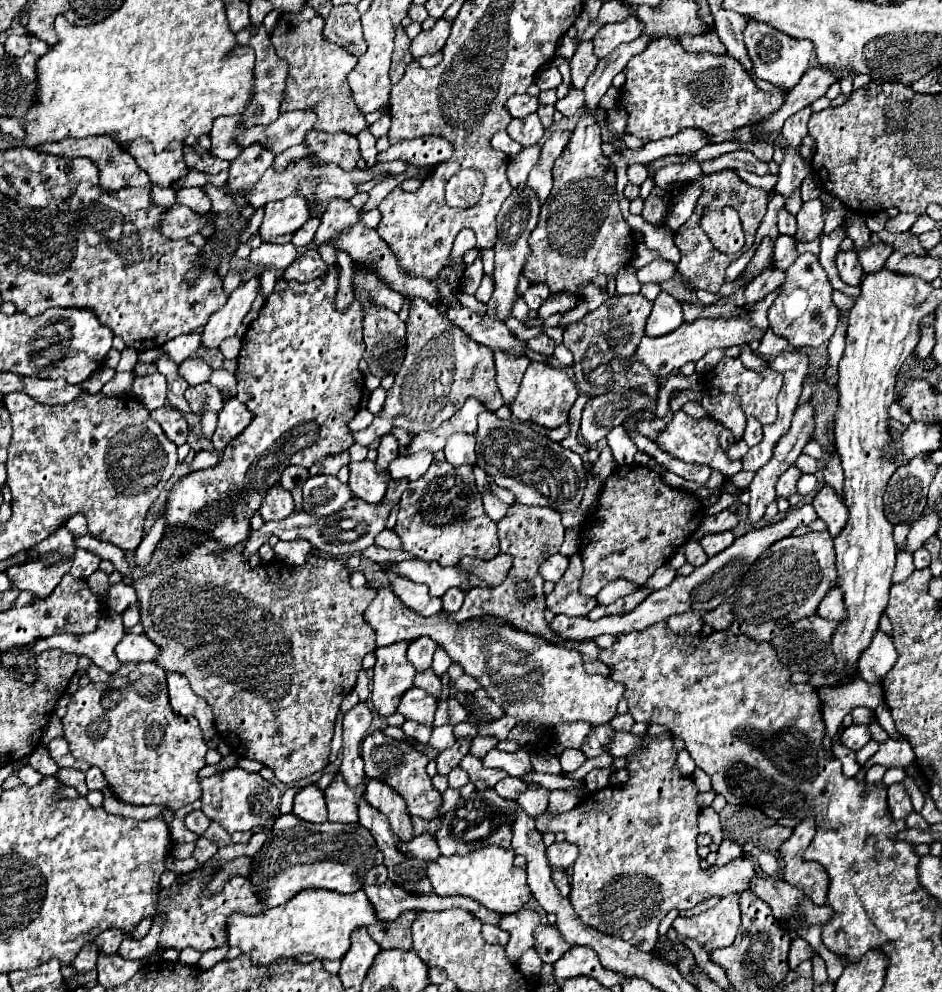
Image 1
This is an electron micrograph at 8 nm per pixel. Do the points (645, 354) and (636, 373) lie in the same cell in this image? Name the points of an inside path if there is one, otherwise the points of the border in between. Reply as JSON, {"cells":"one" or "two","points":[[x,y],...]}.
{"cells":"two","points":[[645,335],[630,357],[619,357],[617,361],[622,363],[622,366],[627,369],[635,363],[643,364],[651,372],[651,375],[660,382]]}

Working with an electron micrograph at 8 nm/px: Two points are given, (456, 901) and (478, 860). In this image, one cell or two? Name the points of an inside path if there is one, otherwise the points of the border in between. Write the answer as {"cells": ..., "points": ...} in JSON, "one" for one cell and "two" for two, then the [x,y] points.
{"cells":"two","points":[[433,893],[443,897],[460,895],[472,898],[472,900],[480,903],[484,908],[503,915]]}

